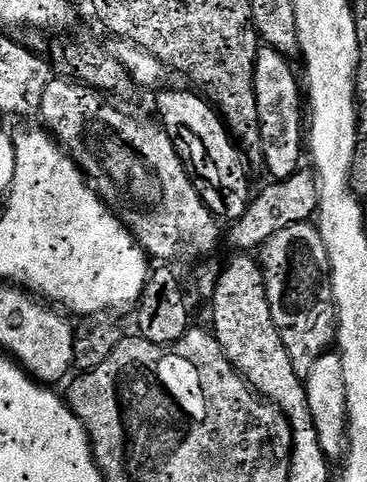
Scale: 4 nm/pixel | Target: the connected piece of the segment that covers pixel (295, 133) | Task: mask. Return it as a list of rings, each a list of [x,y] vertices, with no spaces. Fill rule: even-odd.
[[[269,47],[258,50],[254,68],[256,103],[262,124],[262,161],[271,173],[271,178],[283,179],[292,173],[290,157],[304,149],[304,93],[300,88],[300,77],[294,74],[287,58]]]

